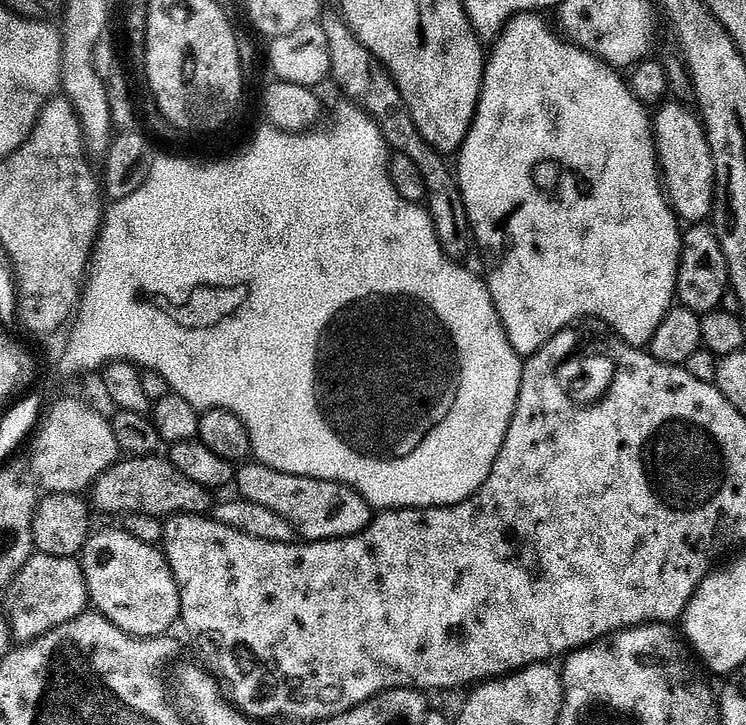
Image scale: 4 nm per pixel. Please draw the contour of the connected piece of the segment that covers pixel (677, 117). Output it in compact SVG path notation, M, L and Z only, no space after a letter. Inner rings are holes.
M665 103L657 112L660 113L654 116L656 155L668 203L681 221L703 224L716 206L716 167L707 131L701 117L680 104Z

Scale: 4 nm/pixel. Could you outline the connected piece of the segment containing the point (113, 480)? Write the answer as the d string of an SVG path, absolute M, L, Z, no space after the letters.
M160 454L121 459L97 478L90 492L90 500L97 513L105 512L106 515L117 518L143 512L161 518L203 516L213 511L212 496L209 489L198 486L198 482L190 482L186 474L181 474L171 460Z

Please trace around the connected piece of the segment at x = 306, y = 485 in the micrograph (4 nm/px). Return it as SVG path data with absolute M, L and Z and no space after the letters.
M244 462L236 468L234 488L237 488L239 499L258 502L258 506L266 506L266 510L274 510L274 514L282 514L286 522L296 528L297 533L305 541L314 540L344 540L347 536L356 536L365 532L374 519L374 509L362 498L360 492L354 491L348 484L339 484L329 480L319 480L309 476L282 474L270 466L259 462Z

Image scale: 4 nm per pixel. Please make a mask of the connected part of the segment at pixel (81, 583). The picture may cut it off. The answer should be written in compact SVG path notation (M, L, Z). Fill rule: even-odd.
M33 554L24 564L11 588L8 599L7 619L17 641L31 642L45 636L50 630L78 618L89 607L88 583L84 577L81 561L76 558L54 558Z

